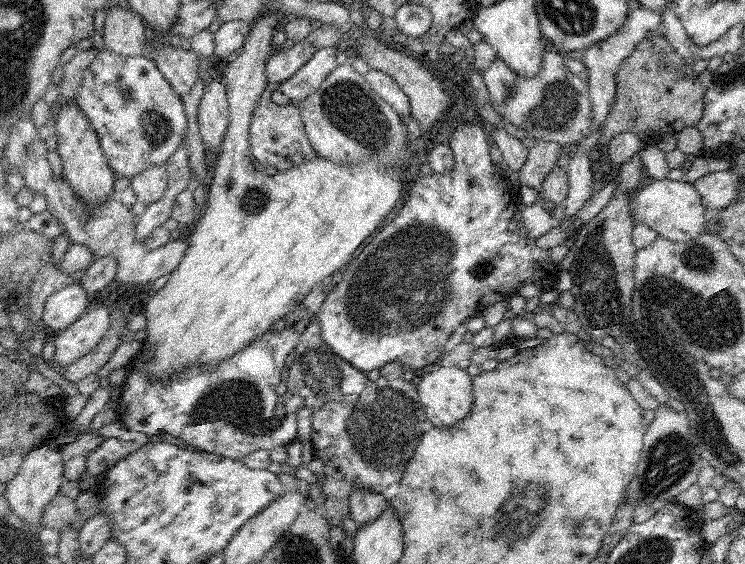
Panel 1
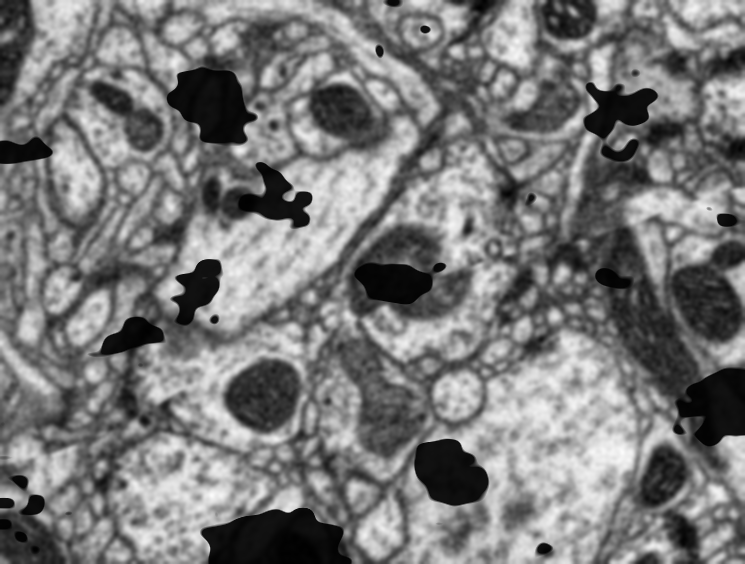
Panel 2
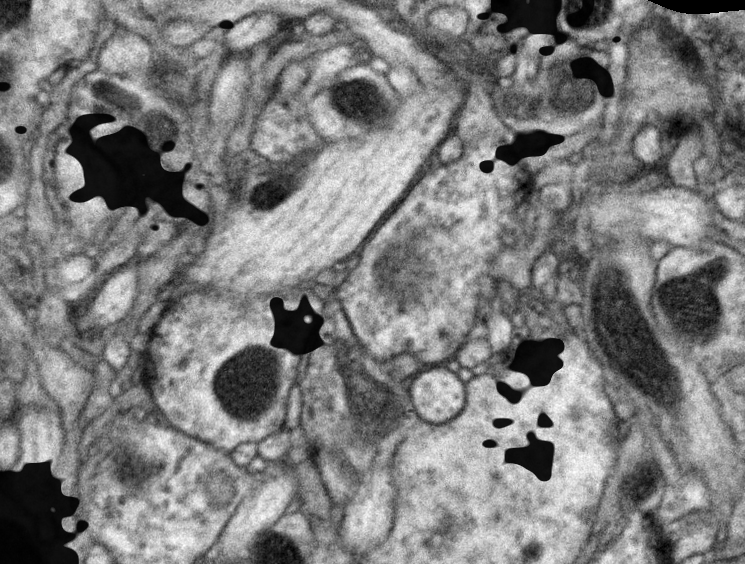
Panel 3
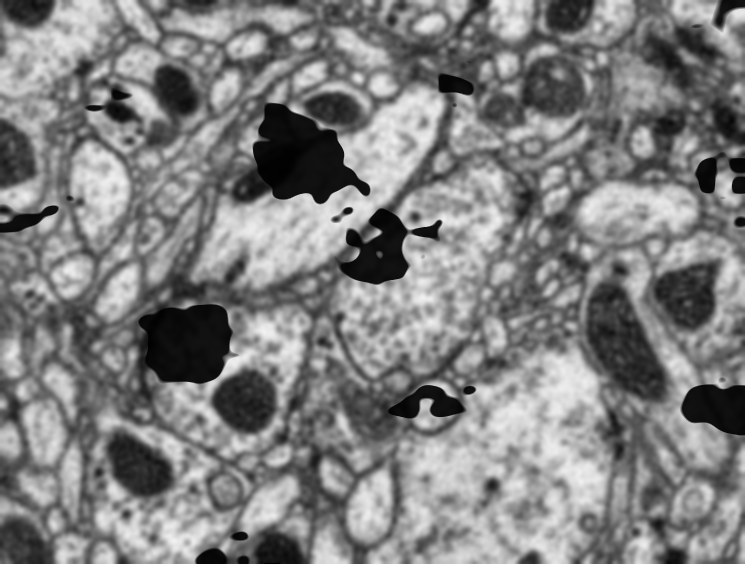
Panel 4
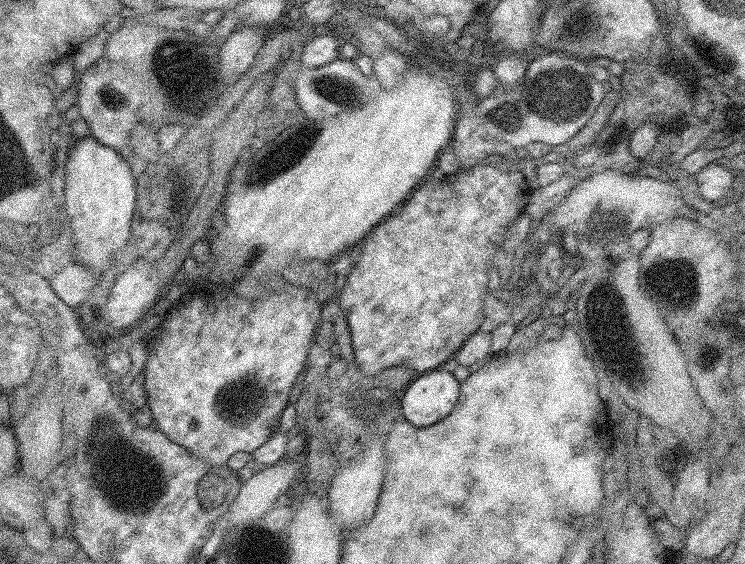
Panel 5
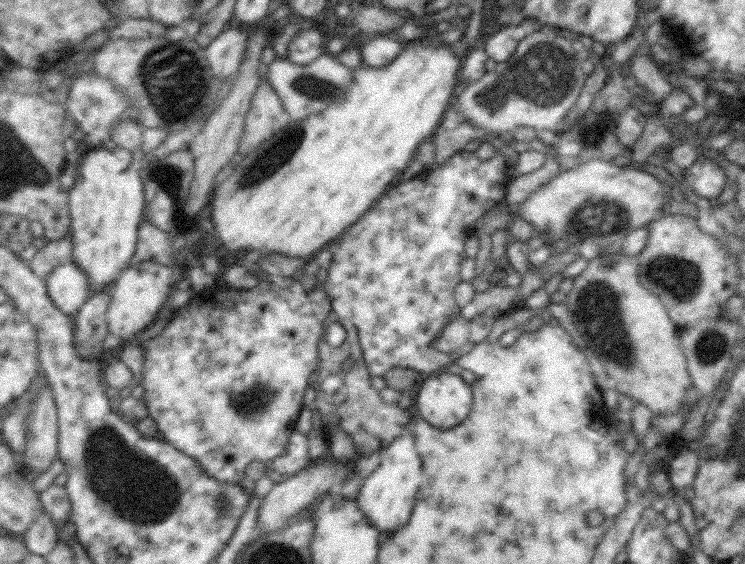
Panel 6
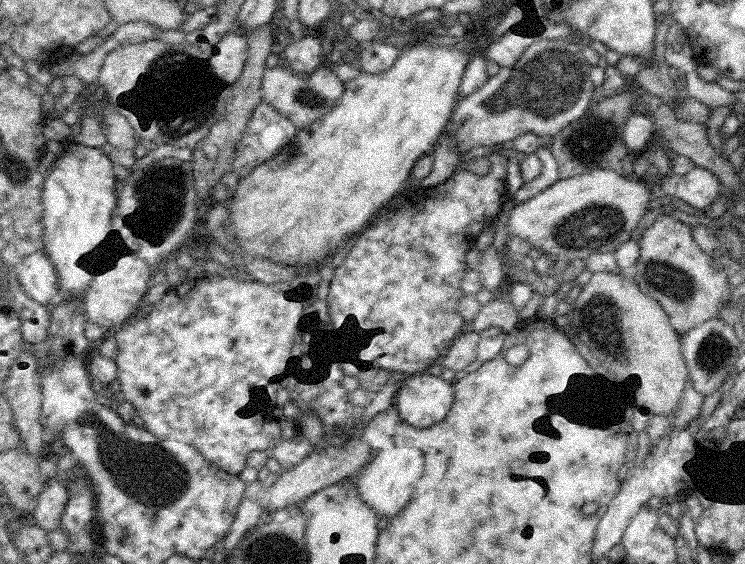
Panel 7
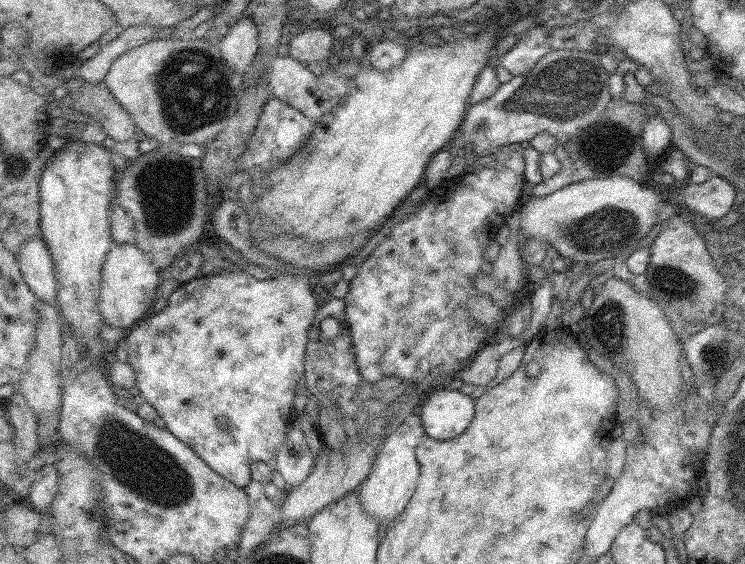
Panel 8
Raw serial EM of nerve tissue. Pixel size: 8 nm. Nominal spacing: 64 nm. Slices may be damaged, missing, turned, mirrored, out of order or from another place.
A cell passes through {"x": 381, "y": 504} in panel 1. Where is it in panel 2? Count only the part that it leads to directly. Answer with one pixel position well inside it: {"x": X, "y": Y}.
{"x": 361, "y": 493}

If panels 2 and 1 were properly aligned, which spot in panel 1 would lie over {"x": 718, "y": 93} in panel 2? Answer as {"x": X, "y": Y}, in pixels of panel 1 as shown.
{"x": 723, "y": 100}

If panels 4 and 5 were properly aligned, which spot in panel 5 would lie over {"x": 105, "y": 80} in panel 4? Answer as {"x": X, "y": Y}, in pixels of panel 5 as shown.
{"x": 96, "y": 63}

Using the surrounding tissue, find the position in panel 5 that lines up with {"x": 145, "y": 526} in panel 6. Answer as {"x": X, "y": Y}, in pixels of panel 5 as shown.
{"x": 136, "y": 517}

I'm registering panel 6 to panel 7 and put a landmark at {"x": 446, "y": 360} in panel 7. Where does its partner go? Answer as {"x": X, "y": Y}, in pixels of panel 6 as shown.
{"x": 438, "y": 343}

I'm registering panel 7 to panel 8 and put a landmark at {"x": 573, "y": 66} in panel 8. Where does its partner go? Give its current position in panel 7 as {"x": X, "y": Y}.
{"x": 558, "y": 56}

